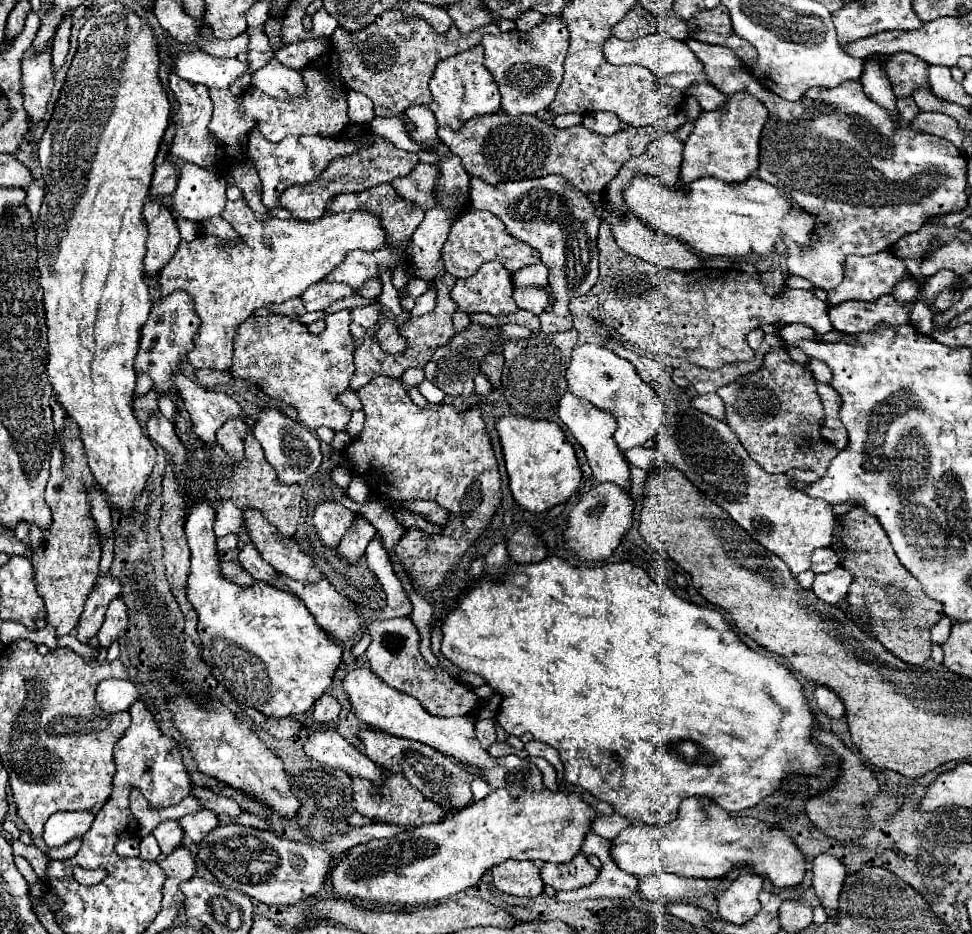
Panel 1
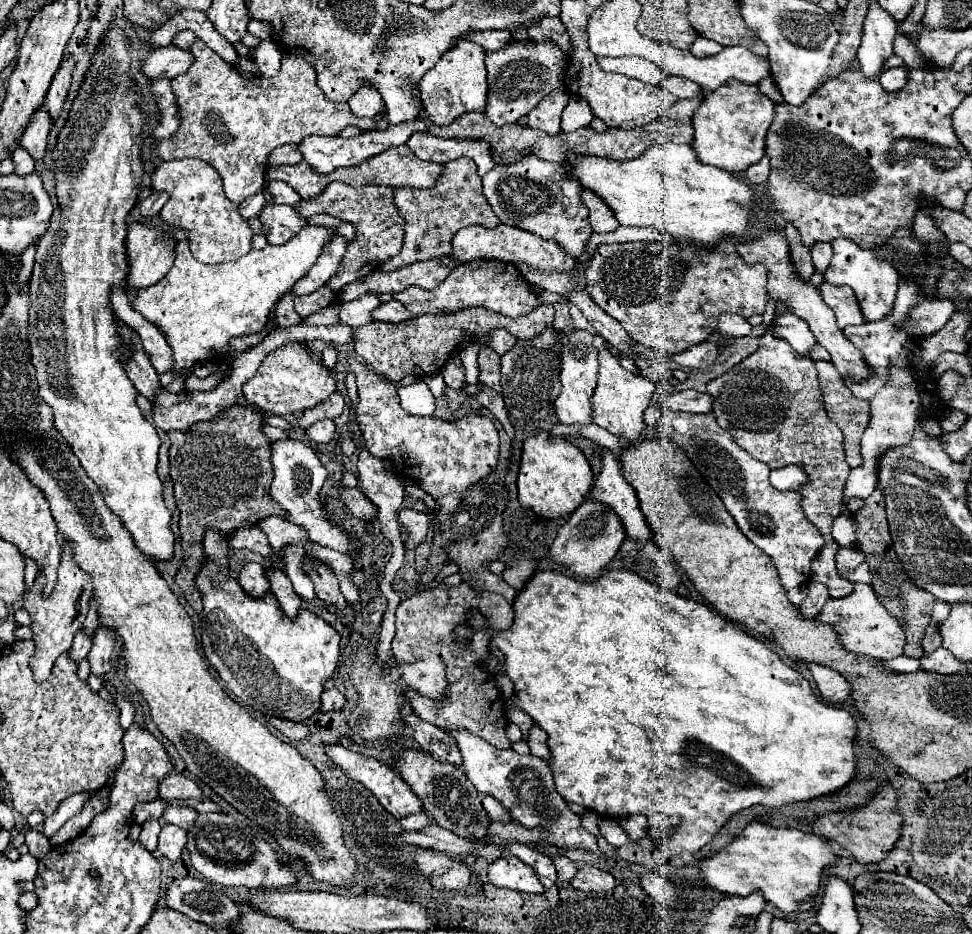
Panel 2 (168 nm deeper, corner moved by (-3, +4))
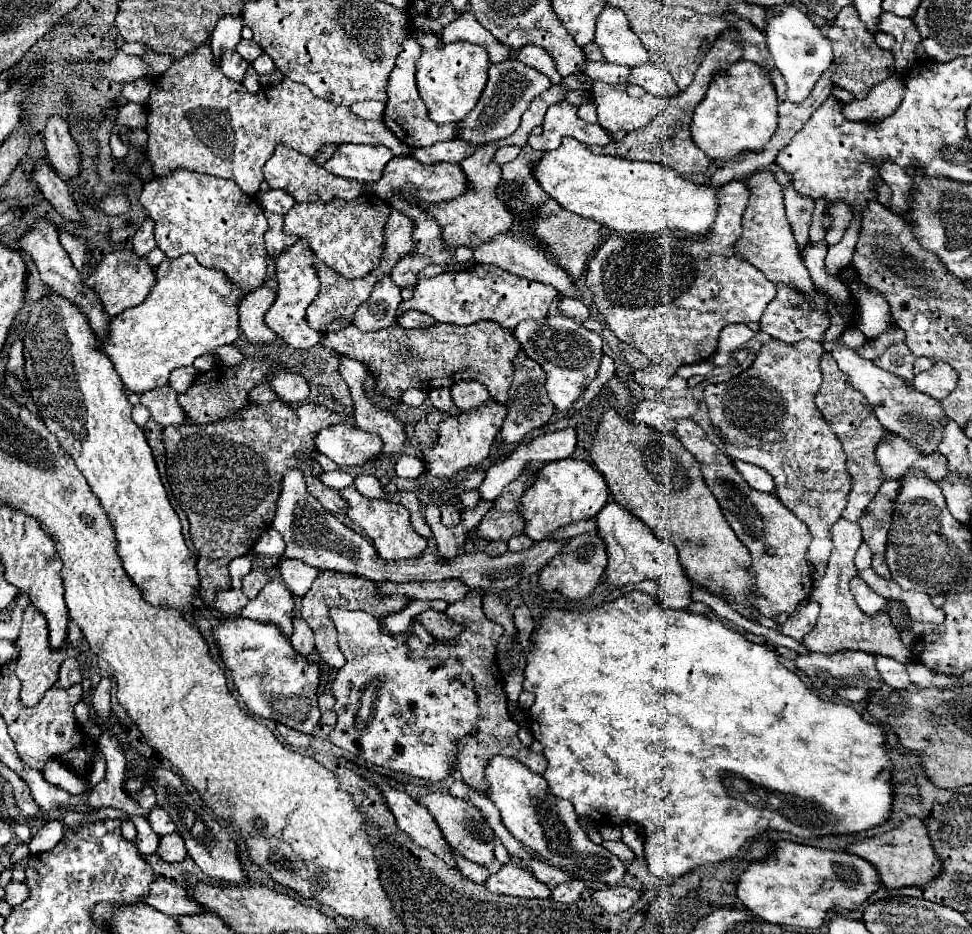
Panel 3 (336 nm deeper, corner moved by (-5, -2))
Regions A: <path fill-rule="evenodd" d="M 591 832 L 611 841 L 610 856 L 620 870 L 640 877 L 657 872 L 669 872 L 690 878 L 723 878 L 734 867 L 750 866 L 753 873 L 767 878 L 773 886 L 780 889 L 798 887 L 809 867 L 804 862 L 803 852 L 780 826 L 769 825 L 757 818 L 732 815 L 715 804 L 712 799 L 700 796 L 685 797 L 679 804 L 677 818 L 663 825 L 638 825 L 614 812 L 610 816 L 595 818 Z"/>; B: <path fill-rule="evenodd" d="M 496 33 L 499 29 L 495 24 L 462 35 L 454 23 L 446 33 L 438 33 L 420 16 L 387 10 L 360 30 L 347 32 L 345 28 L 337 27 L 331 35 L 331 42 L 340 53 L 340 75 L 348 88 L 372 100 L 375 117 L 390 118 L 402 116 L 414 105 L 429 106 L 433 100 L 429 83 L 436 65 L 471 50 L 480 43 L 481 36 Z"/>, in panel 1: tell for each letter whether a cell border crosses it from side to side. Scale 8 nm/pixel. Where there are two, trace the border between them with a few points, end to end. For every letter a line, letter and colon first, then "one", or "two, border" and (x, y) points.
A: two, border (635, 823), (625, 827), (610, 840)
B: one

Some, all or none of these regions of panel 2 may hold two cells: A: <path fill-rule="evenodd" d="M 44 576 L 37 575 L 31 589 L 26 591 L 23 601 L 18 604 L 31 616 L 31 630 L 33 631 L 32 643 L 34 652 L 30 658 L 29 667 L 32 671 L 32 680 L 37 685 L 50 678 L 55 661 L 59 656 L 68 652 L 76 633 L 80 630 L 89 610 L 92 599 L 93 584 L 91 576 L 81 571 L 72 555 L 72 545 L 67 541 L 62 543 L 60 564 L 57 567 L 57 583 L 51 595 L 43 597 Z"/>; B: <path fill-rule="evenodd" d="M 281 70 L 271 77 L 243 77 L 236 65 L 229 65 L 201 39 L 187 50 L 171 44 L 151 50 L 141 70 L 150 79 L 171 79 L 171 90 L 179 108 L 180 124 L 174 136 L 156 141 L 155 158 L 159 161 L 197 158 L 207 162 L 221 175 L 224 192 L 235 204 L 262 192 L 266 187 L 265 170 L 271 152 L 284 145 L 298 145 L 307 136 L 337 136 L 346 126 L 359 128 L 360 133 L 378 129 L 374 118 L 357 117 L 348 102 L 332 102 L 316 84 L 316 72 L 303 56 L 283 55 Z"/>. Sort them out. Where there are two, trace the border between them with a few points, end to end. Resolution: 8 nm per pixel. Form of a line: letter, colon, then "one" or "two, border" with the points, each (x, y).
A: one
B: two, border (188, 48), (191, 54), (191, 61), (188, 67), (171, 79)

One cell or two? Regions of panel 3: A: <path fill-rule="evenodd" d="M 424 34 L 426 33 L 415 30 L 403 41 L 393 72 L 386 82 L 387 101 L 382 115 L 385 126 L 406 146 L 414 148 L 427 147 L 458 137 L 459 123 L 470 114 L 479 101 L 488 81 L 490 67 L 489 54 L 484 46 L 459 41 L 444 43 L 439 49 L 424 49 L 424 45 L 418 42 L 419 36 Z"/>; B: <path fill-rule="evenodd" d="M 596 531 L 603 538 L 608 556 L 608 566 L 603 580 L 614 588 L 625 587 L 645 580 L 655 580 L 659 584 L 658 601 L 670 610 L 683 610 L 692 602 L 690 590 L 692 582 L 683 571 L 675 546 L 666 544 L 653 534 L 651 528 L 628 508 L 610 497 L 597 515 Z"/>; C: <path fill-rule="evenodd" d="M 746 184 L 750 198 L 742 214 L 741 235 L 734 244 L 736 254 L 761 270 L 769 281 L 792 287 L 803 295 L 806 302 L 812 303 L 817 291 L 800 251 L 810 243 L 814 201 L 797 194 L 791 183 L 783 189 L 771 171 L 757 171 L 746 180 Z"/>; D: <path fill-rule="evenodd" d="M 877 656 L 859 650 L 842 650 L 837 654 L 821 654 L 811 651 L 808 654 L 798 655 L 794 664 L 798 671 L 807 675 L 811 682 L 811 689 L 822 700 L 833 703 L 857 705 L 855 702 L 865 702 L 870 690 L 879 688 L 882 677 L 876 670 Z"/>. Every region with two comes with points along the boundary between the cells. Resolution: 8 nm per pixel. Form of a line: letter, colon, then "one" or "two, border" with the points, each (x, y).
A: two, border (424, 49), (416, 60), (415, 80), (427, 113), (432, 121), (439, 124), (458, 123)
B: one
C: two, border (784, 189), (784, 214), (790, 225), (795, 243), (800, 250)
D: one

